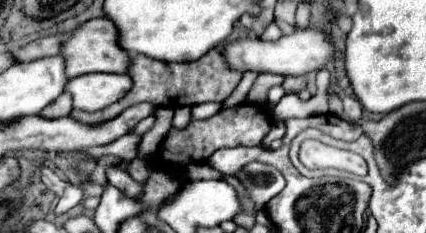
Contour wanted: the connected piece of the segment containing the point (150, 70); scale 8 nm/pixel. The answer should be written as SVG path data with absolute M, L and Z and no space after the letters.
M210 49L210 53L206 53L198 61L190 61L190 63L164 63L164 61L150 59L146 55L134 55L128 75L134 79L134 87L130 89L130 93L126 97L122 97L120 101L112 103L106 109L100 109L98 113L74 109L70 115L82 123L104 123L104 121L110 121L116 115L120 115L126 107L132 107L140 101L152 101L154 105L172 107L172 109L182 107L182 105L206 103L206 101L224 101L226 97L230 97L230 93L236 89L236 85L242 79L242 71L232 69L218 49Z

